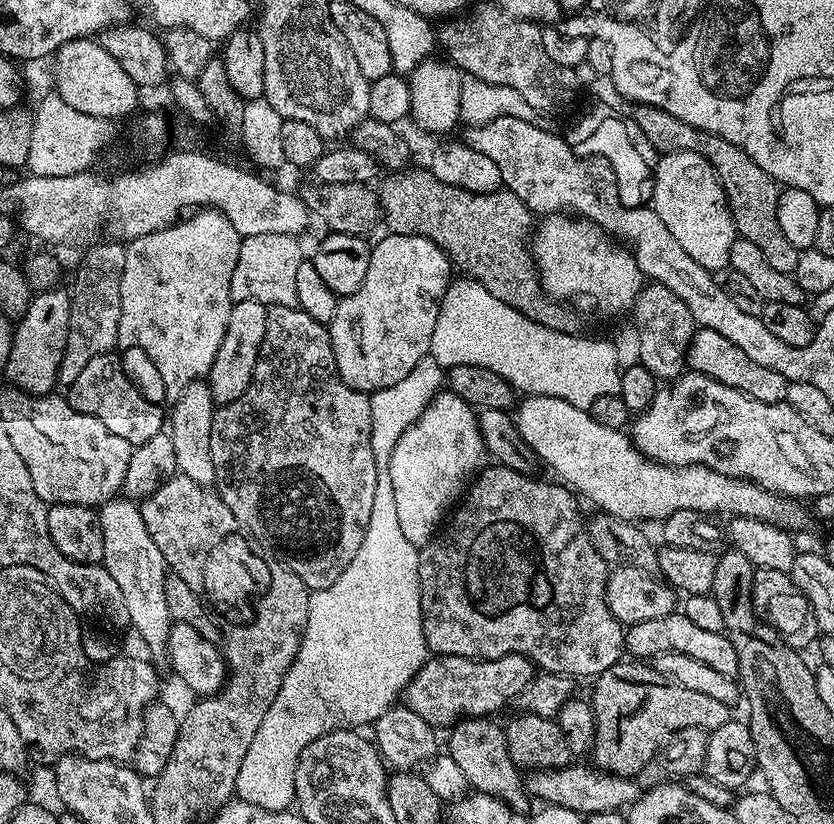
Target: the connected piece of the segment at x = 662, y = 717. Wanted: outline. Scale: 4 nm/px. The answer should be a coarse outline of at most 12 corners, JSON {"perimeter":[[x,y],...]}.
{"perimeter":[[648,662],[595,677],[591,763],[639,777],[670,737],[729,705]]}

